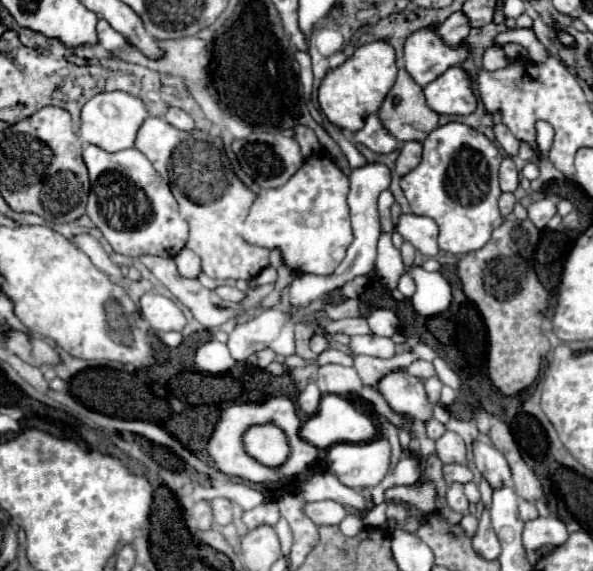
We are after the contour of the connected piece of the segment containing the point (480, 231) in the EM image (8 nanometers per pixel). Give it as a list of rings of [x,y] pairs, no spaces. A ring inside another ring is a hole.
[[[456,121],[436,127],[424,139],[422,147],[420,165],[400,179],[412,213],[436,221],[440,229],[438,245],[442,251],[460,255],[480,249],[504,221],[498,211],[498,197],[502,193],[498,187],[500,149],[494,147],[484,133]]]

